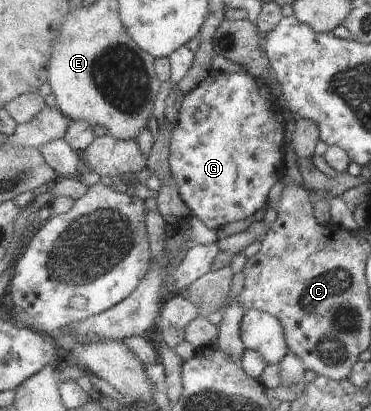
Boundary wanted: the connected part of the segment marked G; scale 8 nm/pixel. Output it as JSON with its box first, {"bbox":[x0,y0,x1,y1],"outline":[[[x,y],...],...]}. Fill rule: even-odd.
{"bbox":[171,71,288,229],"outline":[[[211,71],[211,73],[193,90],[186,95],[186,100],[182,104],[181,113],[175,134],[172,136],[173,143],[171,148],[171,166],[173,176],[180,186],[180,195],[191,209],[193,215],[200,218],[209,228],[218,229],[228,226],[233,222],[251,219],[254,214],[258,214],[271,199],[272,190],[279,184],[288,174],[288,166],[286,166],[286,120],[284,114],[280,112],[283,108],[282,101],[272,88],[267,85],[265,80],[251,76],[247,71],[245,74],[240,72]]]}

